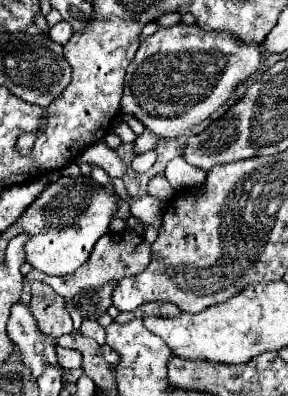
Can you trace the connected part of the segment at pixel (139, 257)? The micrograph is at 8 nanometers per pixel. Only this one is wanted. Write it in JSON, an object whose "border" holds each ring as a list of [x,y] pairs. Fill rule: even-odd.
{"border":[[[122,231],[122,233],[108,233],[102,235],[100,241],[96,241],[96,247],[92,249],[90,259],[80,265],[72,275],[62,275],[62,277],[50,277],[42,271],[32,269],[24,279],[26,281],[44,281],[48,283],[64,301],[72,301],[74,295],[82,289],[88,287],[102,287],[110,281],[120,281],[124,277],[132,277],[138,275],[140,271],[144,271],[150,263],[150,245],[144,241],[144,237],[132,233],[132,231]]]}

